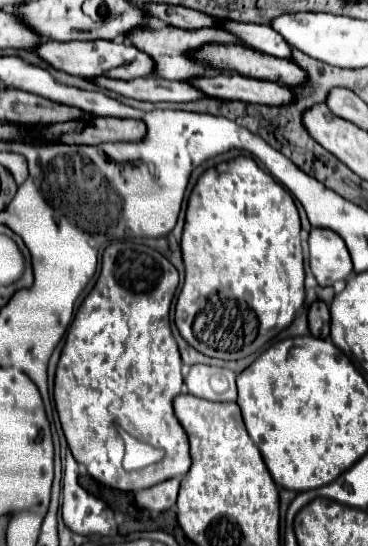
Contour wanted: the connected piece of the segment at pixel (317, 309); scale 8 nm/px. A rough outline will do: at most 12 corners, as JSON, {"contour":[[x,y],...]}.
{"contour":[[309,307],[309,329],[315,337],[329,335],[329,307]]}

